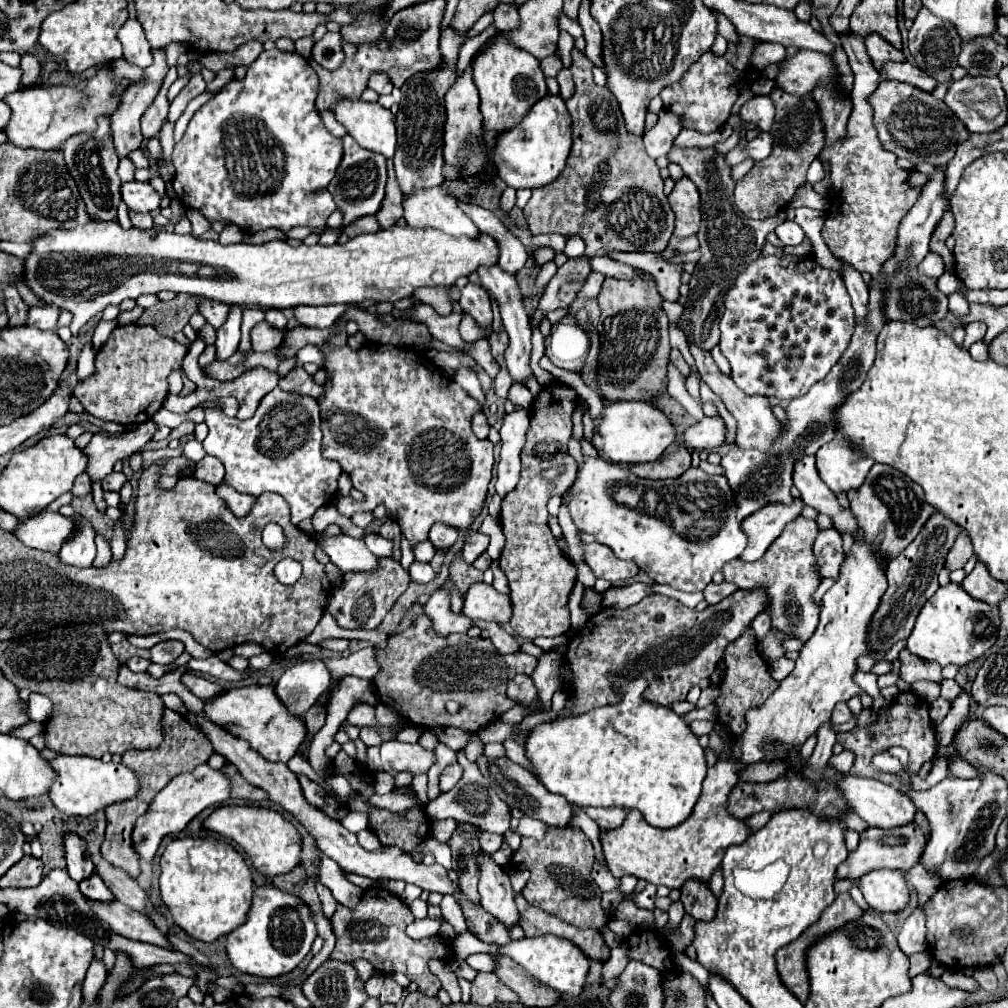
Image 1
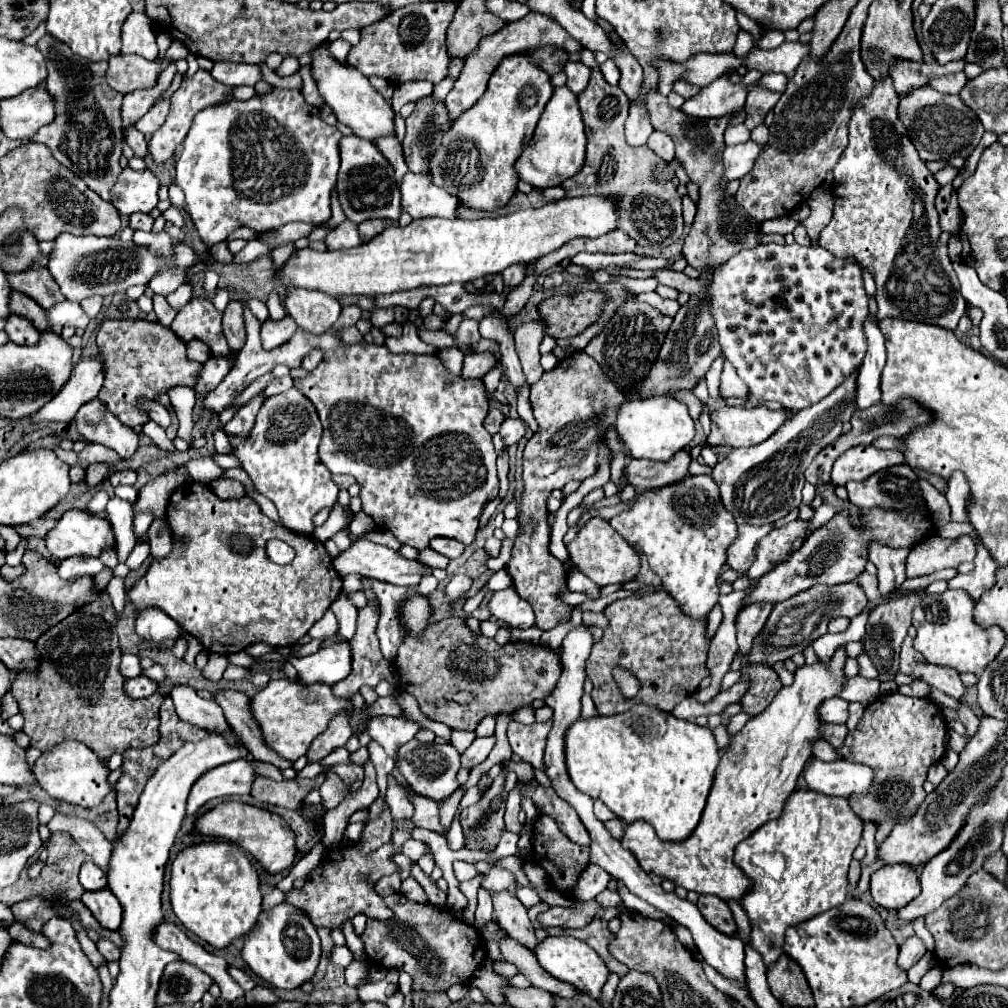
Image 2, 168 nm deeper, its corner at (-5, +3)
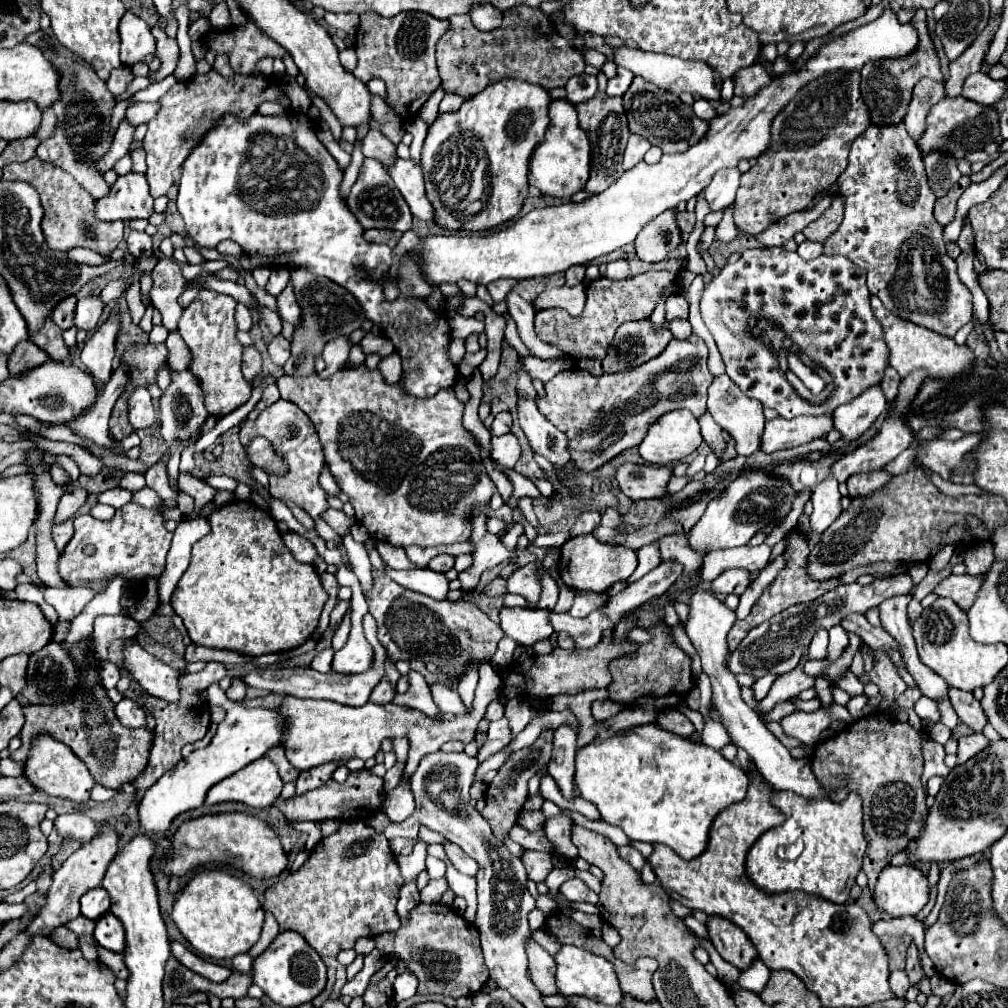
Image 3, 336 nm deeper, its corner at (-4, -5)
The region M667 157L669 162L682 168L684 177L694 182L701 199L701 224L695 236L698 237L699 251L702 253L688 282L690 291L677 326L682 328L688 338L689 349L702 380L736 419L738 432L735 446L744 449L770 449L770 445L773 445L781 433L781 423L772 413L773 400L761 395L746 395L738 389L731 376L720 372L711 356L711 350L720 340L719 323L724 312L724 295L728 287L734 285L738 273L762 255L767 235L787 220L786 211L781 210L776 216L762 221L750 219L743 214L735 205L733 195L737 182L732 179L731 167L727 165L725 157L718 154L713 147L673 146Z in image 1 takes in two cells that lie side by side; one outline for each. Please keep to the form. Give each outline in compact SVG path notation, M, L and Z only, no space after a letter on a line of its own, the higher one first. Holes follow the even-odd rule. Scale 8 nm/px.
M673 146L667 157L669 162L682 168L684 177L694 182L701 199L701 224L695 236L698 237L699 251L702 253L688 282L690 291L677 326L682 328L684 335L694 341L696 346L711 352L720 340L719 323L728 287L734 285L738 273L762 255L767 235L787 220L787 214L781 210L776 216L762 221L750 219L743 214L735 205L733 195L737 182L732 179L731 167L713 147Z
M688 338L690 352L696 362L696 369L702 380L710 387L710 390L720 398L726 410L736 419L737 430L735 446L744 449L770 449L774 440L781 433L781 423L772 413L773 400L761 395L746 395L738 386L734 385L731 376L725 376L720 372L718 366L711 356L711 352L706 352L694 344L694 341Z

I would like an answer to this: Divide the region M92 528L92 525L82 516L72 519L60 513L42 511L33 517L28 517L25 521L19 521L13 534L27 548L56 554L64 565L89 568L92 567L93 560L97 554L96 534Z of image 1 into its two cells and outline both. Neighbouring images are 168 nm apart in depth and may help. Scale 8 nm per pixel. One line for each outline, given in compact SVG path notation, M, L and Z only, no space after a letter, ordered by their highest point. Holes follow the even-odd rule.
M42 511L25 521L19 521L13 532L27 548L60 553L62 545L77 533L77 522L60 513Z
M74 517L77 522L77 533L62 545L58 559L62 564L78 568L92 567L97 554L95 531L84 517Z

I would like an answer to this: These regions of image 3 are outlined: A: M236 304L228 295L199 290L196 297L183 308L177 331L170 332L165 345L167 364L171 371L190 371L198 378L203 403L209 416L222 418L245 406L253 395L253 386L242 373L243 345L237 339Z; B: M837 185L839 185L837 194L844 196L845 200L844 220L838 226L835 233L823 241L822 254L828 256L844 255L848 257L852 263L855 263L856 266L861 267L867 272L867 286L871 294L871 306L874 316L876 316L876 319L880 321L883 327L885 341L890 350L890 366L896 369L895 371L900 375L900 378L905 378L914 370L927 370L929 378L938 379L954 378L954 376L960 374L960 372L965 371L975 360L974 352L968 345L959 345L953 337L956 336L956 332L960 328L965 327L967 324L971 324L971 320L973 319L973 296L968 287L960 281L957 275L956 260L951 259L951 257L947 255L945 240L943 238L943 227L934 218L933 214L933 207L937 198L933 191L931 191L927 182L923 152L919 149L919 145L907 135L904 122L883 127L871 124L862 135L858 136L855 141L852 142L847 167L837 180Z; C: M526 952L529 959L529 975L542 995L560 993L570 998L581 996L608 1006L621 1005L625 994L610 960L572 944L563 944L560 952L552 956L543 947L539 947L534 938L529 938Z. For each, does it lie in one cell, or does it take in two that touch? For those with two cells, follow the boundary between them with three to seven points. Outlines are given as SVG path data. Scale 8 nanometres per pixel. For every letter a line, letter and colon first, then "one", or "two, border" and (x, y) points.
A: two, border (177, 329), (189, 350), (190, 360), (186, 365), (187, 369)
B: two, border (871, 296), (877, 296), (889, 310), (901, 318), (952, 338)
C: two, border (555, 956), (556, 972), (554, 977), (559, 992)

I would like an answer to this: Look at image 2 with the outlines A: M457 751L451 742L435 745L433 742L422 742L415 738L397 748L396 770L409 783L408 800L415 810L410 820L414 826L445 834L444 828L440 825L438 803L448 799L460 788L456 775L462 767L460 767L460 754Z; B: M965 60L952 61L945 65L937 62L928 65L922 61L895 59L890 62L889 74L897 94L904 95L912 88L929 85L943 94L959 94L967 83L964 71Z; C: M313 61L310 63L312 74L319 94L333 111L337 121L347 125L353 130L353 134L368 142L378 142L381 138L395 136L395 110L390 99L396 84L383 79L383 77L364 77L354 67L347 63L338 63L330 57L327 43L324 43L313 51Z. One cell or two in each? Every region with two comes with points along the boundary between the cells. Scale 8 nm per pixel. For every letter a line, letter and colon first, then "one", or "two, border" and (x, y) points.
A: two, border (410, 789), (431, 798), (437, 804)
B: two, border (962, 72), (932, 75), (927, 80), (928, 84)
C: two, border (369, 78), (370, 84), (389, 101)

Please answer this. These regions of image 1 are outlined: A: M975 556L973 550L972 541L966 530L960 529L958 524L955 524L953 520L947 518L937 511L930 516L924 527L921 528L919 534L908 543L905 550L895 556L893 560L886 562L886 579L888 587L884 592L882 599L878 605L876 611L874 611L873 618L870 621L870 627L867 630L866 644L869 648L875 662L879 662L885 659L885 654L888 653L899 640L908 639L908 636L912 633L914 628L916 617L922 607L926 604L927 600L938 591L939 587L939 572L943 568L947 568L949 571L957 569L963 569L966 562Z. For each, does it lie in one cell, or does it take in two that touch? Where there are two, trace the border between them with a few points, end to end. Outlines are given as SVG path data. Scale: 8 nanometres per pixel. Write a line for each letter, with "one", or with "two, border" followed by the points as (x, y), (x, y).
A: two, border (960, 529), (947, 551), (943, 564), (944, 567)

